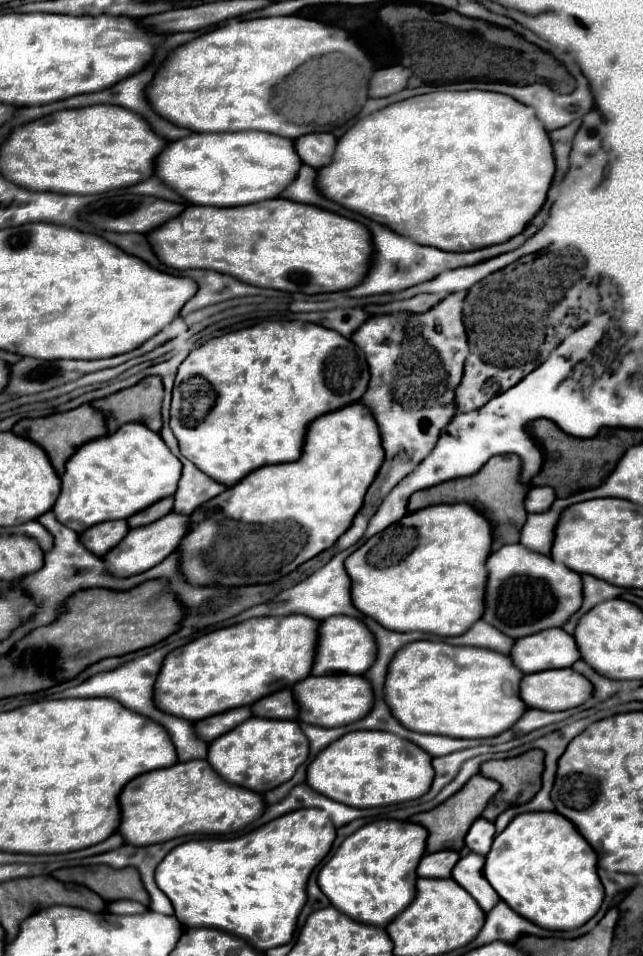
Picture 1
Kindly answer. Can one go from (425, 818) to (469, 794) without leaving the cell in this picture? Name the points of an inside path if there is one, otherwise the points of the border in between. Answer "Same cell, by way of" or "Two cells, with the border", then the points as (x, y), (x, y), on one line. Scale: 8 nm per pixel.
Same cell, by way of (448, 808)

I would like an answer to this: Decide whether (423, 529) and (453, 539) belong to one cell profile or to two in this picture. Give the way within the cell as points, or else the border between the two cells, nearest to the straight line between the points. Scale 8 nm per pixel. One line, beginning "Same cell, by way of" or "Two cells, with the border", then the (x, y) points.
Same cell, by way of (436, 535)

